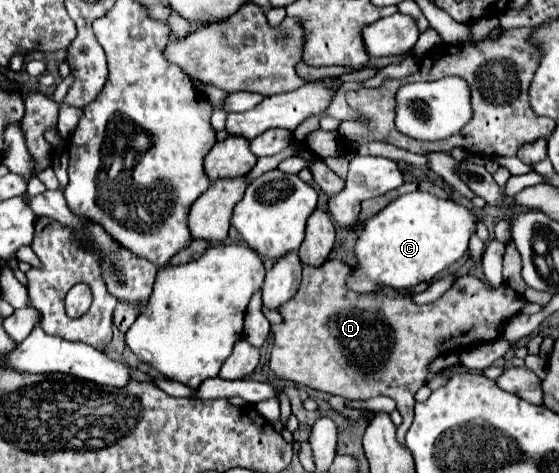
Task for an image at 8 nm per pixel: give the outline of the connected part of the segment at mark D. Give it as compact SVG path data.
M326 260L324 268L304 268L302 286L284 308L278 308L284 322L272 326L274 346L270 354L270 370L284 380L302 384L314 390L342 396L346 400L366 400L374 396L390 396L396 400L398 412L402 414L402 424L398 426L398 438L404 442L404 436L414 420L414 394L426 382L428 364L436 356L460 354L476 342L490 342L498 338L506 320L520 312L526 300L512 292L506 284L500 288L488 288L476 276L458 278L442 298L432 304L418 306L410 302L406 294L388 292L382 286L372 294L358 294L348 286L352 268L340 260Z

